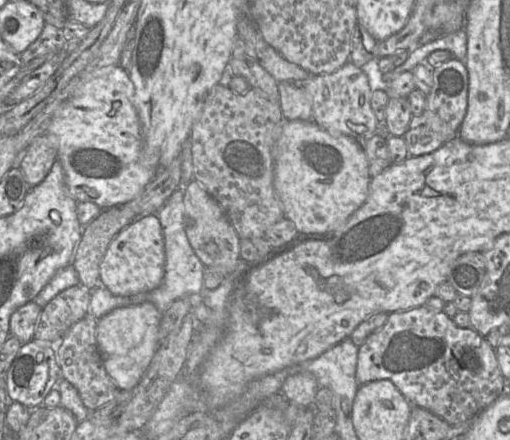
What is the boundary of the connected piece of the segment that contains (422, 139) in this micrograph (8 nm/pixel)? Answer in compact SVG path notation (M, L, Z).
M424 110L422 114L412 116L408 129L403 135L410 156L421 156L432 153L440 148L444 143L455 138L455 130L448 127L433 112Z

